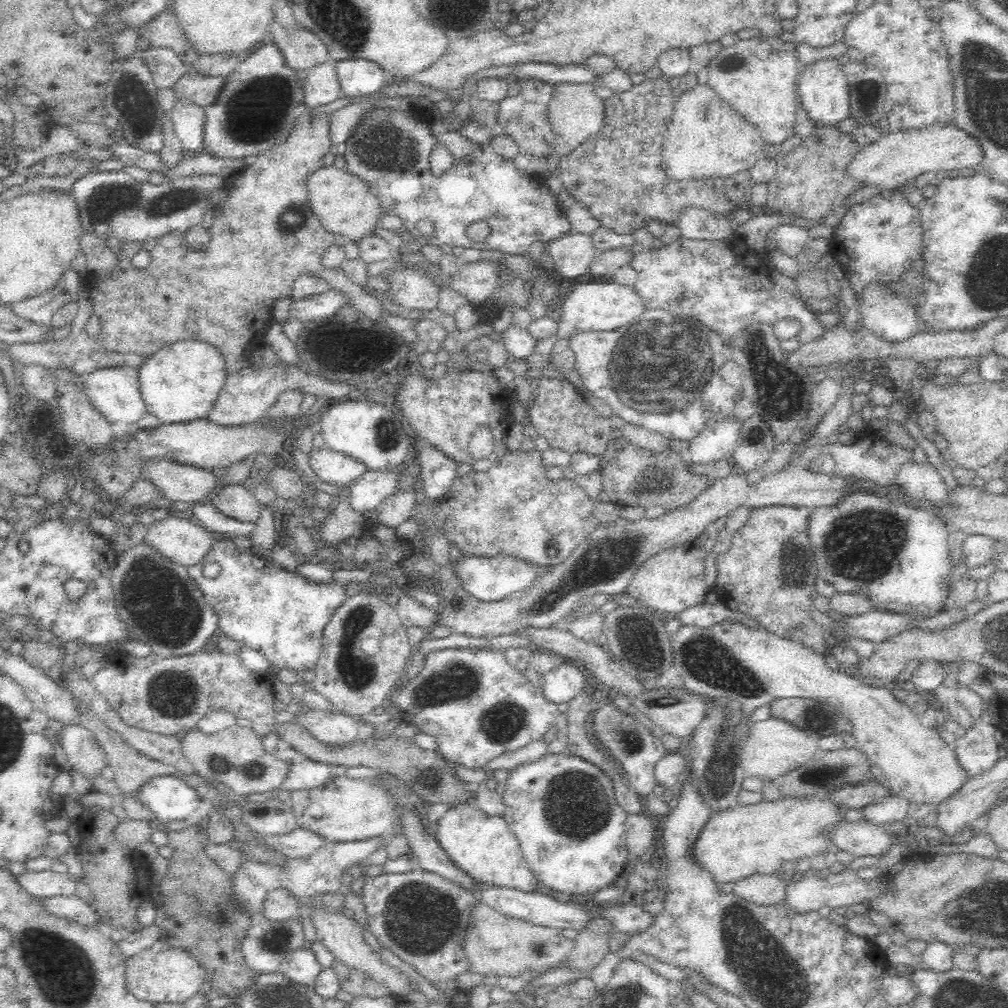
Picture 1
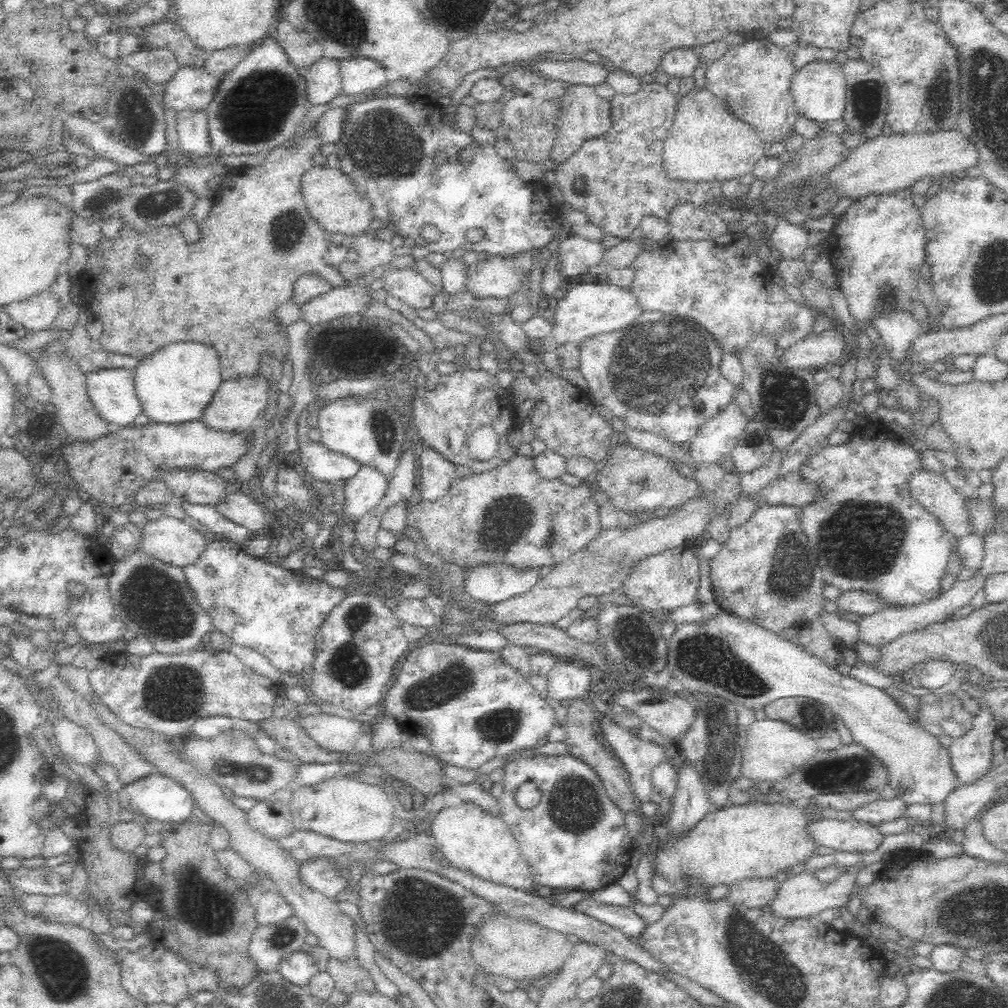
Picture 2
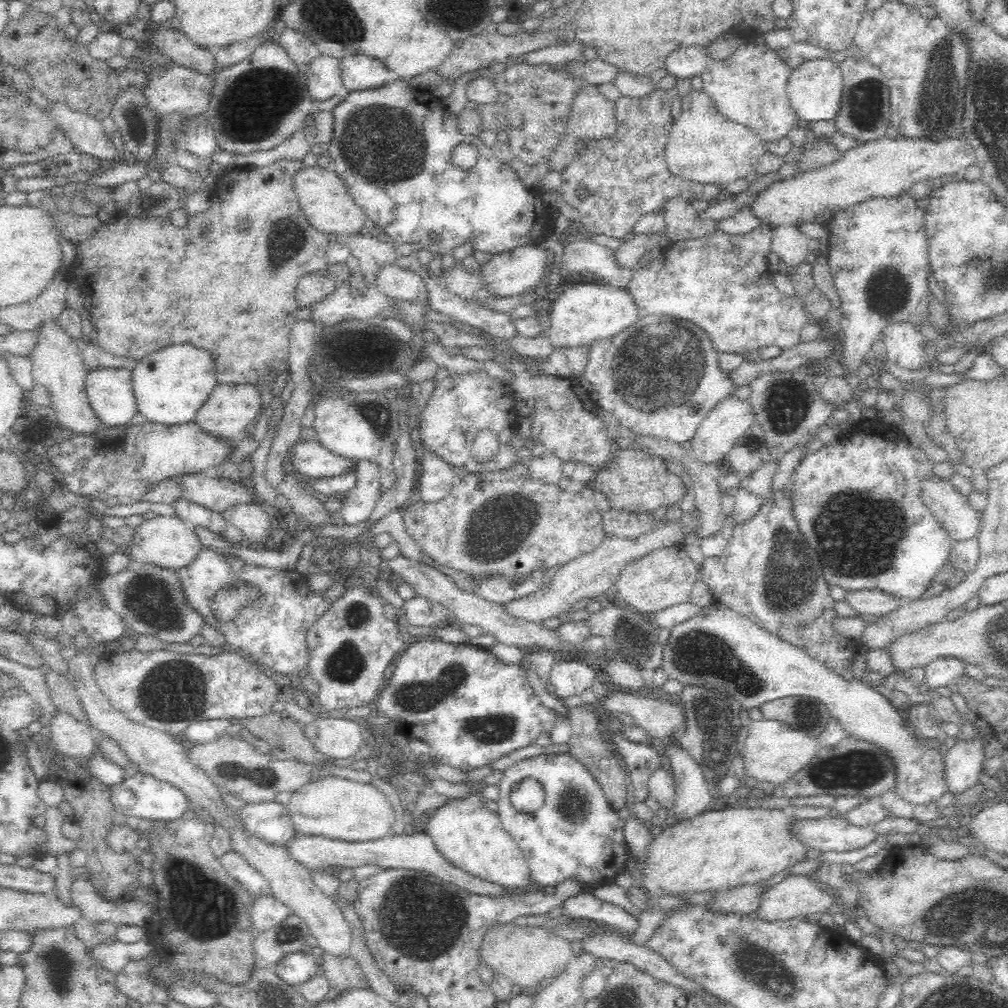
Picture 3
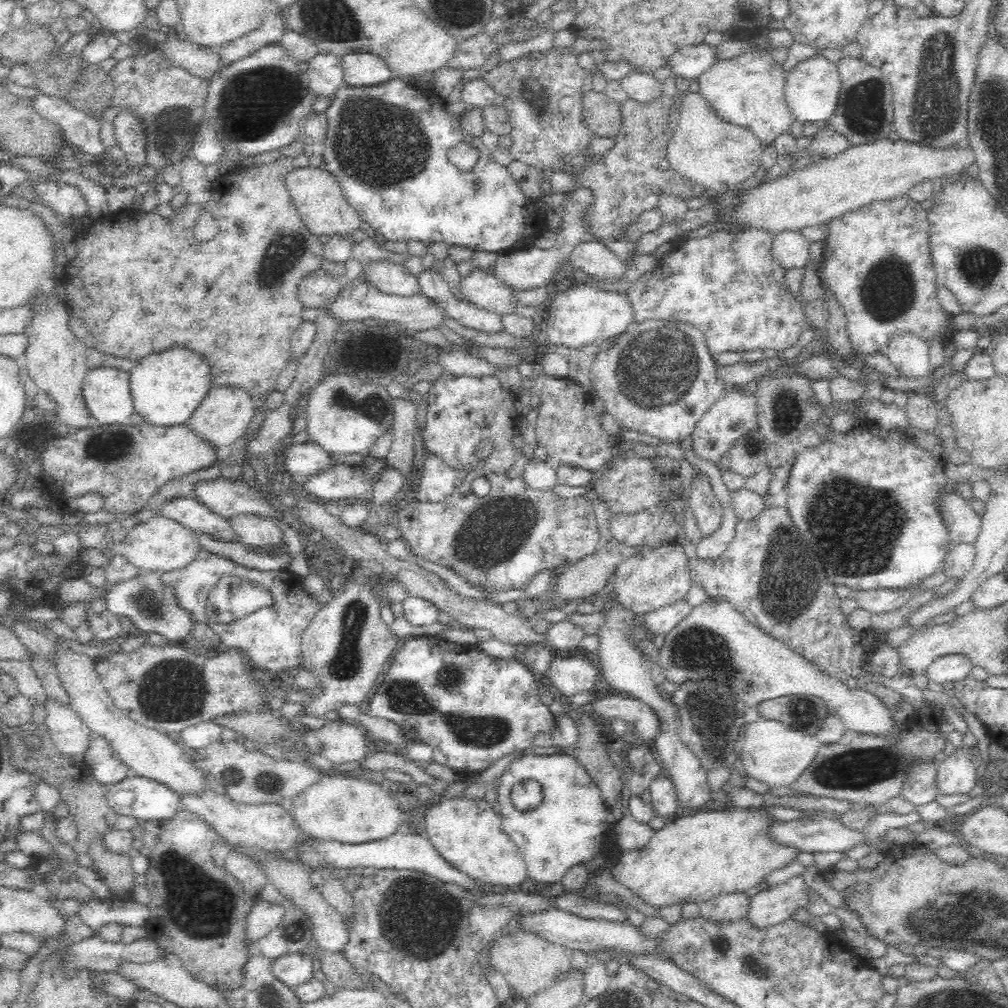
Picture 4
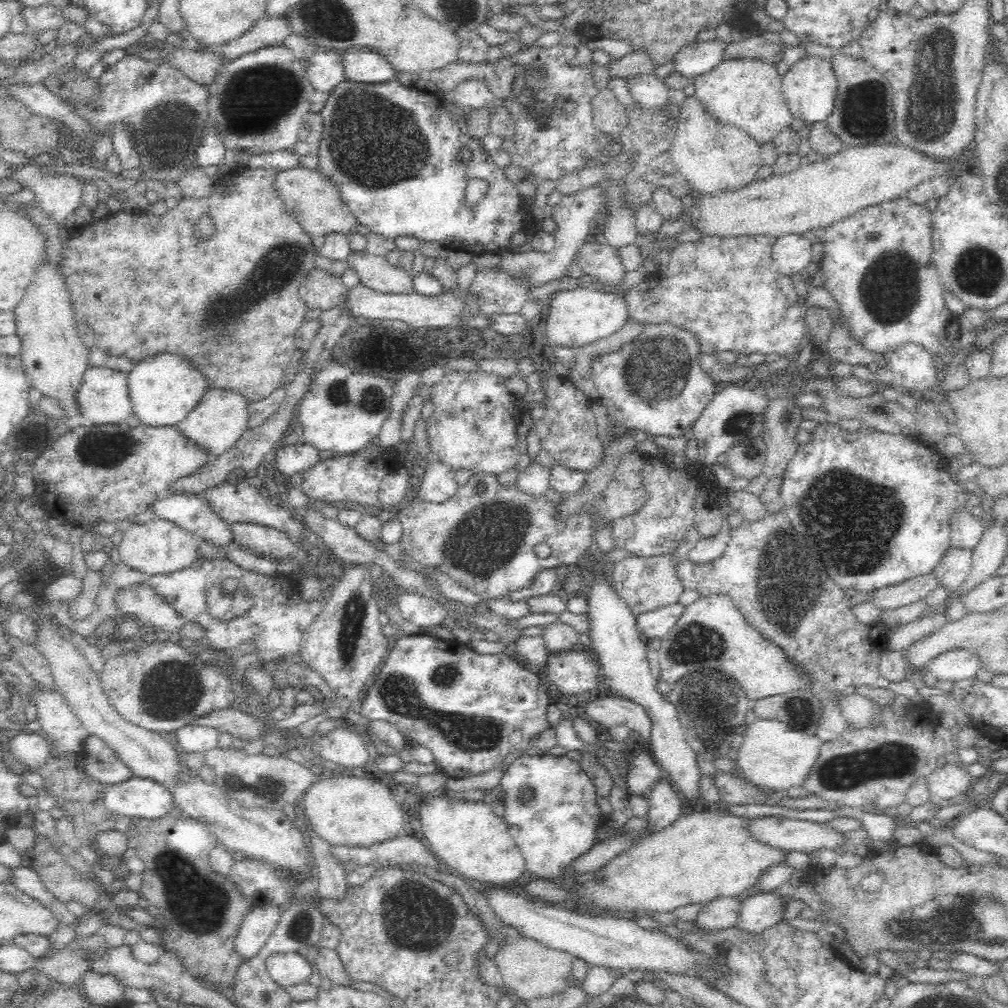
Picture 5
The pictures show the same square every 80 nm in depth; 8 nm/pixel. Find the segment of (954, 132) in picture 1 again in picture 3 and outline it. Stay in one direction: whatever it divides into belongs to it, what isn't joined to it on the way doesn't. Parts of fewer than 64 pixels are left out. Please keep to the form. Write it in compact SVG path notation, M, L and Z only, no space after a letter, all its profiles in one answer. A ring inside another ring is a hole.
M962 134L944 135L936 139L901 135L898 138L883 137L846 151L840 160L828 168L772 183L750 205L756 216L771 227L783 223L799 225L801 218L808 222L825 209L837 212L874 196L892 198L908 193L914 184L962 172L975 165L976 159L976 151Z

